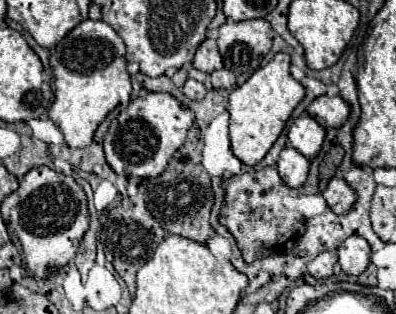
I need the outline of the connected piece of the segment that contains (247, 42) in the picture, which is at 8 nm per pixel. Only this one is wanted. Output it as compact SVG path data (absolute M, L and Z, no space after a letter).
M266 19L250 21L226 21L218 29L218 49L224 59L224 67L236 75L252 73L258 69L260 59L270 51L272 29Z

